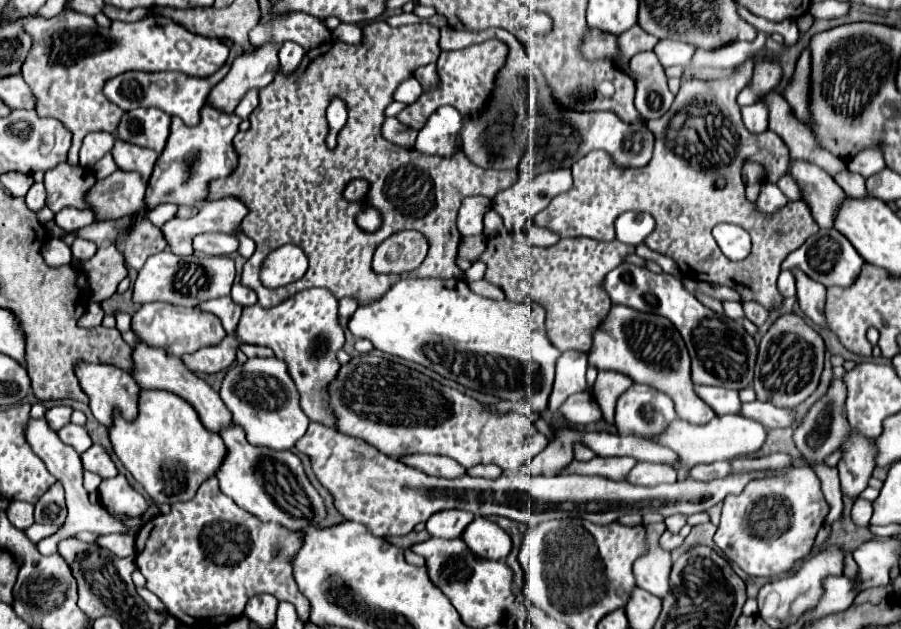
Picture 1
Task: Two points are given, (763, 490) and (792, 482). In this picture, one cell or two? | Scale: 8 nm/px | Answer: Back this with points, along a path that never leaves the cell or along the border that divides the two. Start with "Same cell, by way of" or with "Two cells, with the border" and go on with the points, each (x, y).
Same cell, by way of (777, 487)

